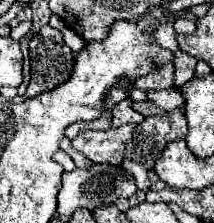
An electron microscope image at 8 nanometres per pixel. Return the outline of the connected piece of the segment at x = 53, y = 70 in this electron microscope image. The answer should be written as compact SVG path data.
M49 24L41 26L29 42L31 54L31 82L27 86L27 96L33 98L41 92L53 90L65 82L73 68L73 52L63 42L61 32Z

